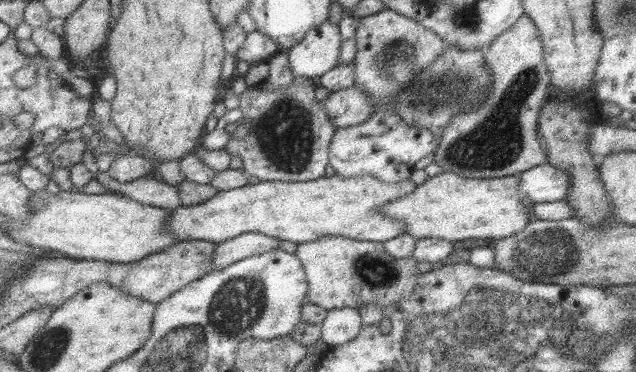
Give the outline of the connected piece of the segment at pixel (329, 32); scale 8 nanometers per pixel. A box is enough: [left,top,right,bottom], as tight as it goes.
[285,19,341,79]

